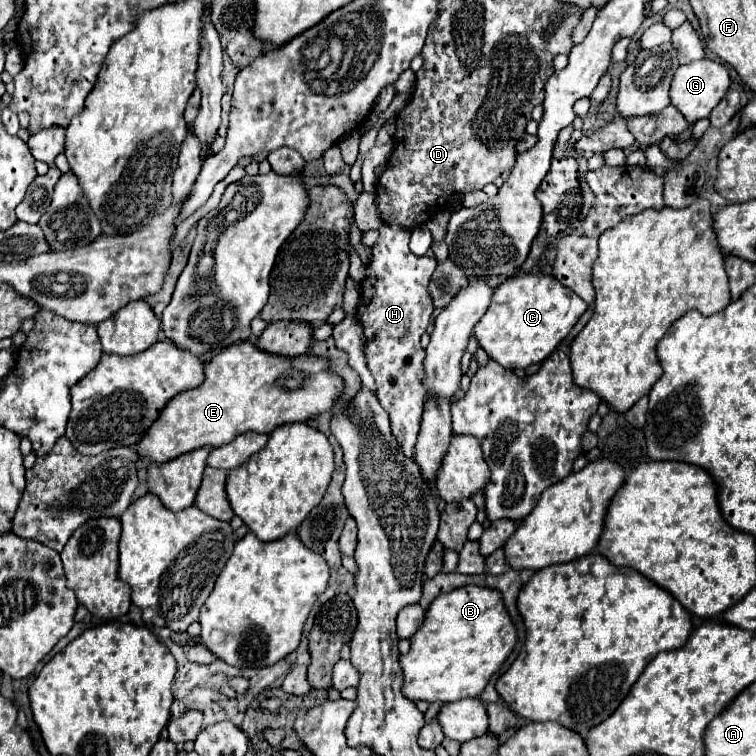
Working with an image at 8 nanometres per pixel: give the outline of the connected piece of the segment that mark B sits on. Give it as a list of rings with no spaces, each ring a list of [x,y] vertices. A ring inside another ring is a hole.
[[[470,584],[440,594],[430,604],[420,630],[410,638],[410,652],[400,656],[400,666],[404,670],[402,692],[414,702],[456,702],[462,698],[476,698],[506,662],[516,642],[518,630],[510,620],[498,590]]]

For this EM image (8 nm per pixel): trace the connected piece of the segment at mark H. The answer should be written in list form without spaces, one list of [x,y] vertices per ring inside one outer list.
[[[382,224],[378,230],[380,238],[374,244],[374,258],[362,282],[358,318],[364,326],[364,352],[368,368],[376,380],[376,396],[382,408],[390,414],[392,434],[396,436],[404,456],[412,458],[426,394],[422,386],[424,350],[420,346],[420,336],[426,332],[426,326],[434,314],[428,282],[438,262],[410,252],[410,230],[388,224]]]

